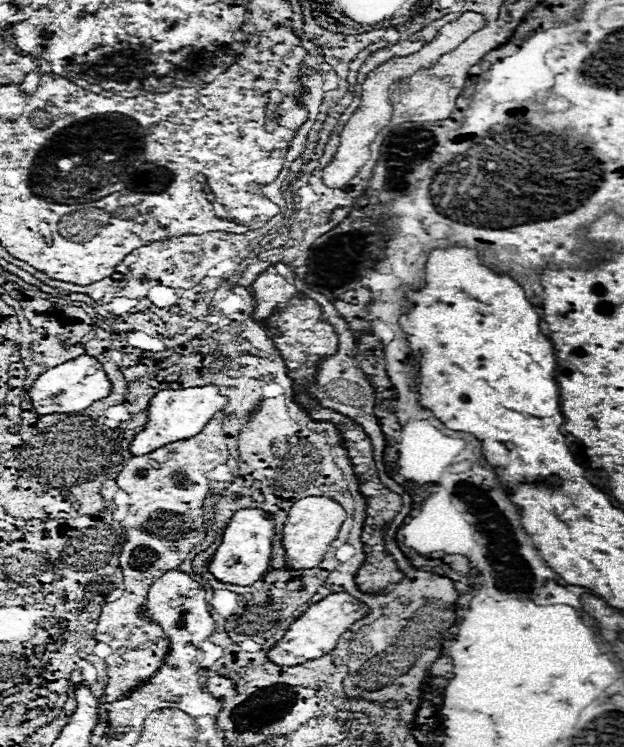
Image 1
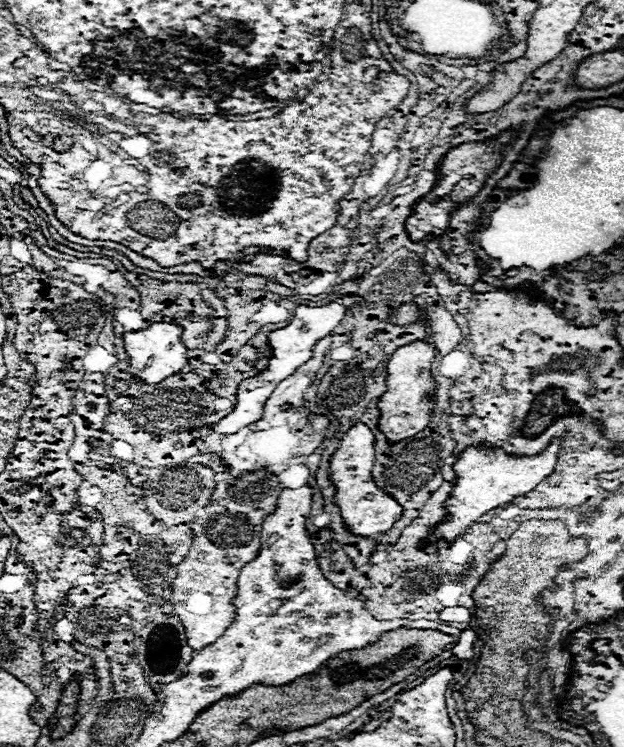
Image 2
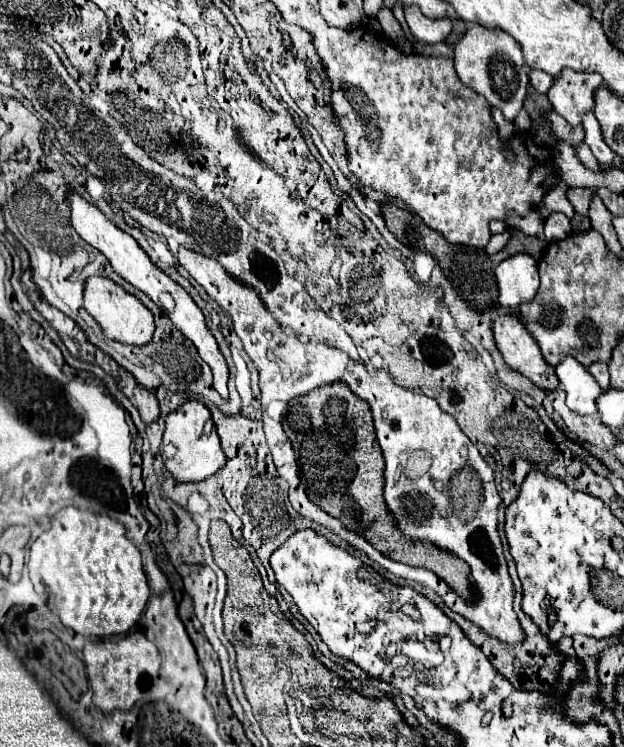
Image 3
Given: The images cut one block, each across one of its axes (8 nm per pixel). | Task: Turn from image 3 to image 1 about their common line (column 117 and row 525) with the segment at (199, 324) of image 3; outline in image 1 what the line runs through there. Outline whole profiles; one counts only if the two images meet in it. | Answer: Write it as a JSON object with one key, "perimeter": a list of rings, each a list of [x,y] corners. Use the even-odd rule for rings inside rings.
{"perimeter":[[[262,510],[234,512],[228,526],[224,528],[222,544],[218,546],[212,560],[208,562],[210,574],[222,584],[250,586],[268,570],[270,552],[272,552],[272,536],[274,536],[274,524],[270,520],[266,520]]]}

